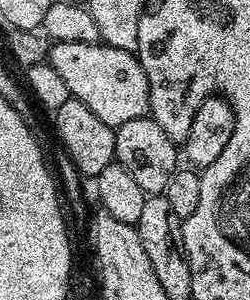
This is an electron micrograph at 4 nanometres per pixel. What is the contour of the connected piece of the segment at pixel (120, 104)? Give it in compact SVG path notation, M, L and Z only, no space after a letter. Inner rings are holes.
M101 41L92 44L55 42L49 47L48 65L68 84L71 98L80 100L104 120L104 124L117 127L128 120L144 118L150 112L148 76L138 62L137 53L112 48Z

